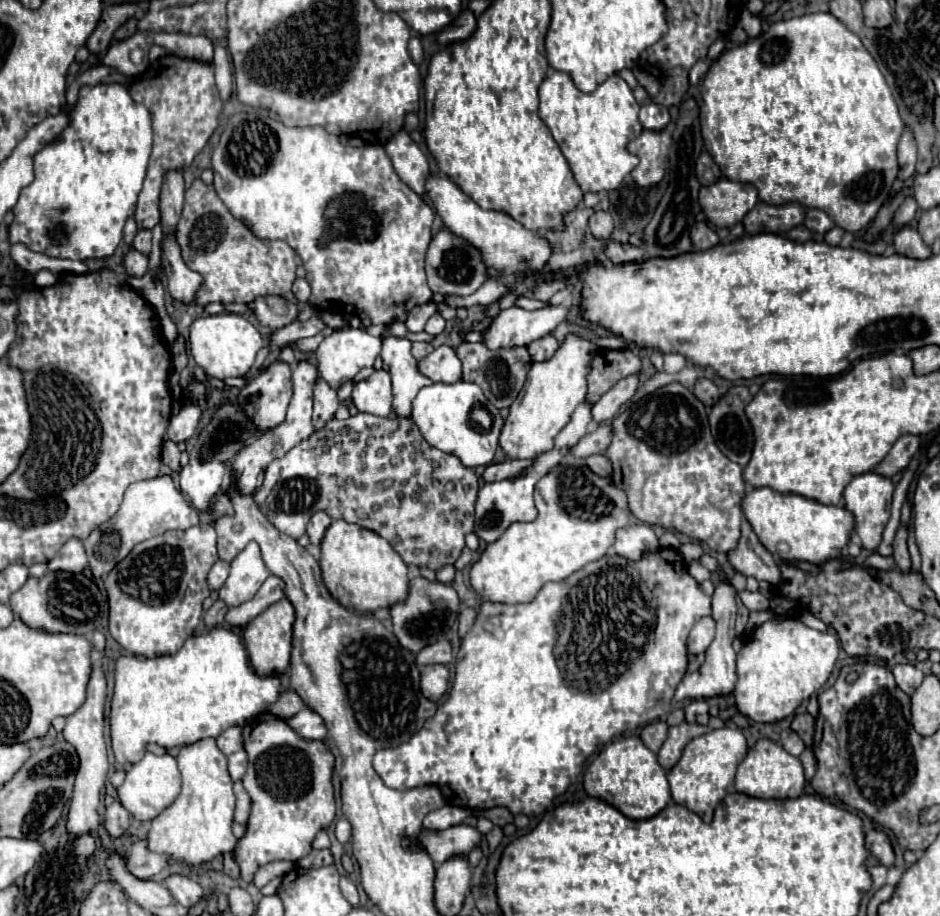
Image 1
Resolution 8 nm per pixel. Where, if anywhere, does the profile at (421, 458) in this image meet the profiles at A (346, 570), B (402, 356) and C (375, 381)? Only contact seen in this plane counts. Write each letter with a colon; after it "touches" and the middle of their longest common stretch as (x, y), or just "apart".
A: touches (378, 535)
B: touches (400, 417)
C: touches (375, 415)

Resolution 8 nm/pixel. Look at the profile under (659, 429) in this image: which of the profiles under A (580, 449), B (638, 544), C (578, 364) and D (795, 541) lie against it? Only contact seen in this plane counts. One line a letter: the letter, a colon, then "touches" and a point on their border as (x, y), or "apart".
A: touches (610, 436)
B: touches (645, 523)
C: apart
D: touches (741, 505)

